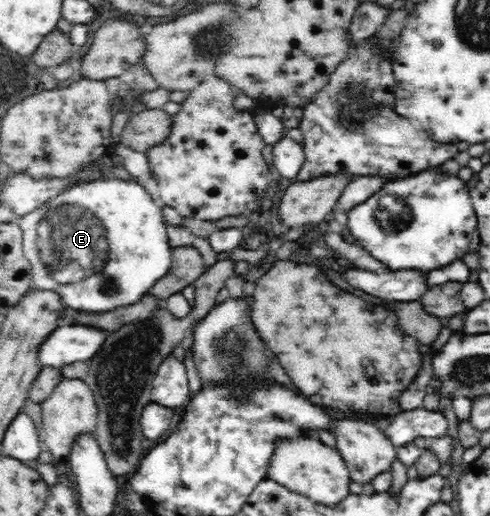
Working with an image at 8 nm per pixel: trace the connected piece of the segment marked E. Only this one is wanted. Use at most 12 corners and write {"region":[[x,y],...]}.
{"region":[[70,187],[21,218],[36,288],[143,301],[172,264],[157,197]]}

